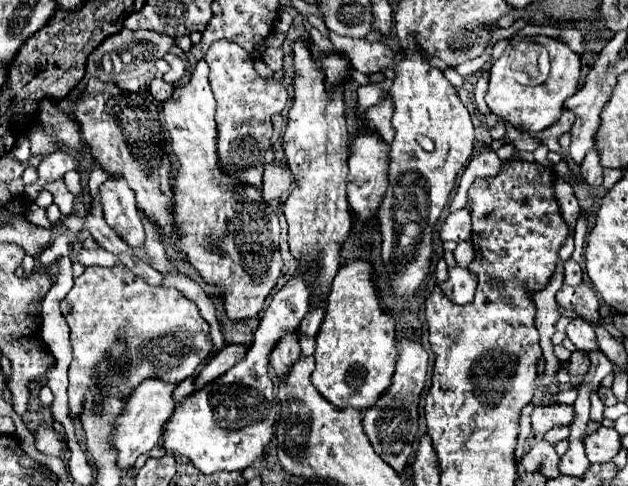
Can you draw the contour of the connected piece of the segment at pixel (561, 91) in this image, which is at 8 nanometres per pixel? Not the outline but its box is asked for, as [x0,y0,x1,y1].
[487,37,581,131]

